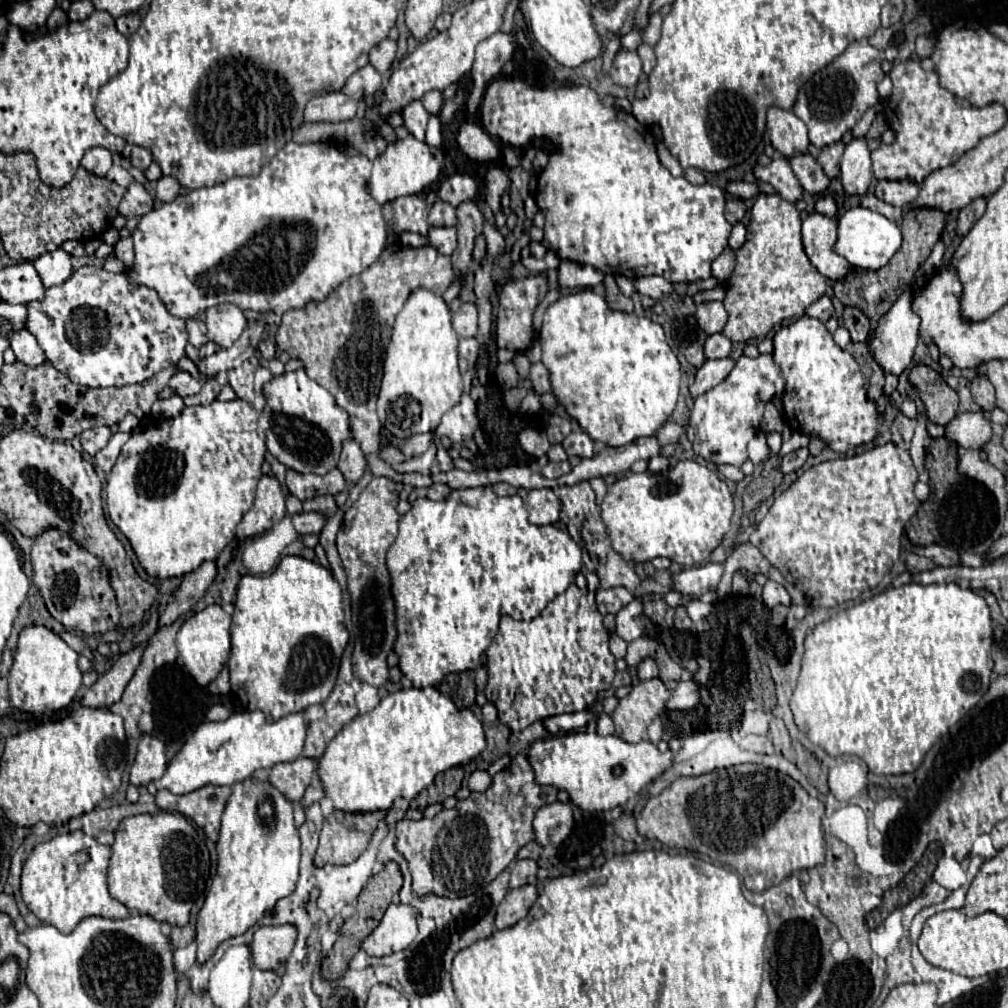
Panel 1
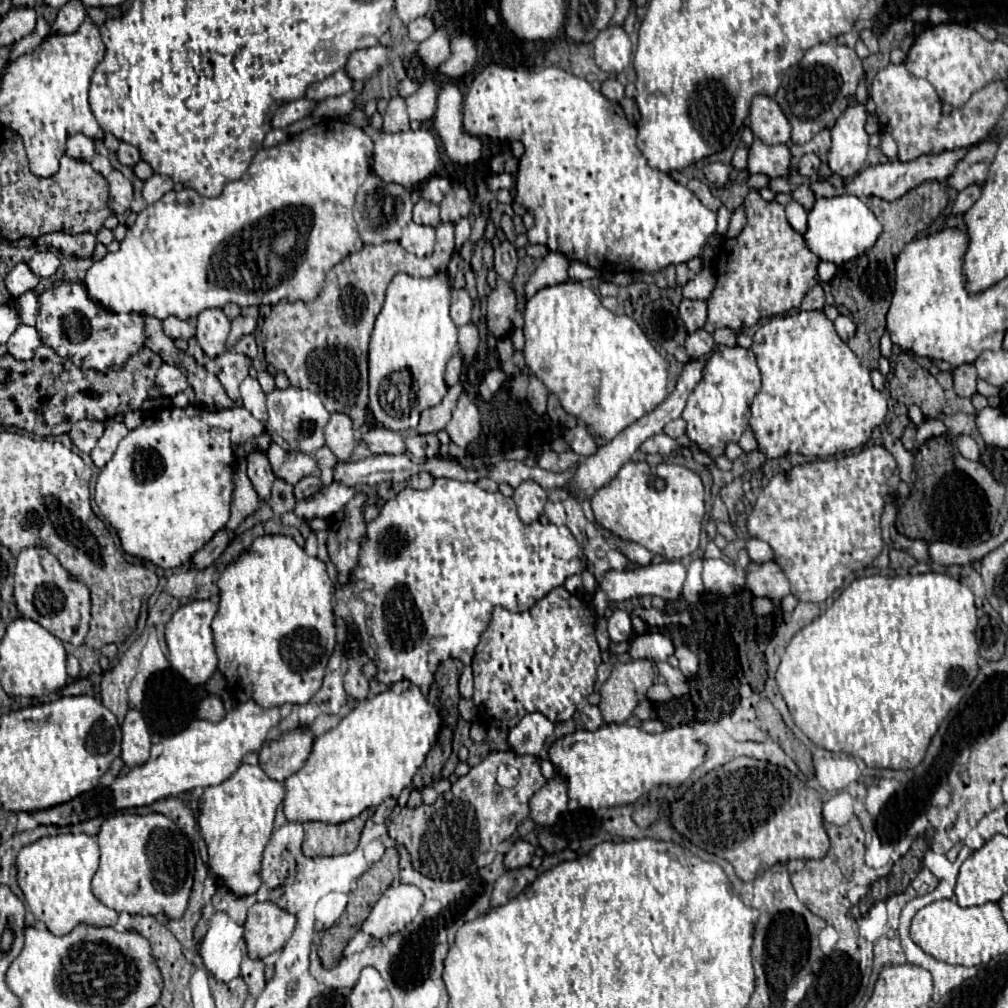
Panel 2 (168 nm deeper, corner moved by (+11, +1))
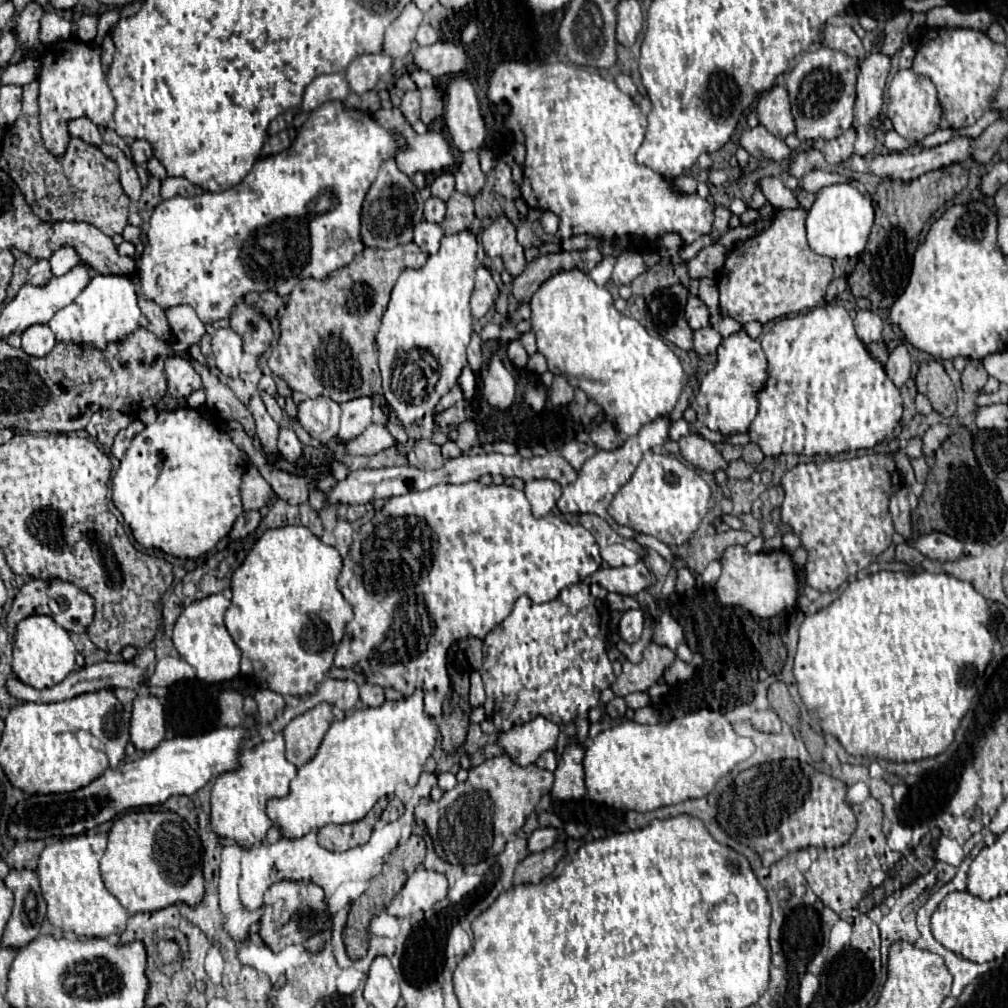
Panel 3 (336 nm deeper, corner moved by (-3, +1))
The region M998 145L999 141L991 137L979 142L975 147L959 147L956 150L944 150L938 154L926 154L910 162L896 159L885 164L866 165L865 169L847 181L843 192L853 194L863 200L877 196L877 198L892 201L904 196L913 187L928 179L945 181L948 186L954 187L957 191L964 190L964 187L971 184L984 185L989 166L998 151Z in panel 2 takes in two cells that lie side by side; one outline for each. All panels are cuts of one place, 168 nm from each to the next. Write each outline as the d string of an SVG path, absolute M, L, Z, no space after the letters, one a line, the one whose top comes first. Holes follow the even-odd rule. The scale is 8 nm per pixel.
M991 137L971 148L967 157L955 166L955 173L947 179L947 185L954 187L957 191L964 190L964 187L971 184L984 185L989 166L998 151L998 145L999 141Z
M959 147L956 150L944 150L938 152L938 154L926 154L910 162L902 162L896 159L885 164L866 165L865 169L862 169L859 174L847 181L843 192L853 194L863 200L867 200L871 196L889 201L896 200L921 182L928 181L928 179L946 182L951 174L955 173L955 166L967 157L971 148L973 147Z

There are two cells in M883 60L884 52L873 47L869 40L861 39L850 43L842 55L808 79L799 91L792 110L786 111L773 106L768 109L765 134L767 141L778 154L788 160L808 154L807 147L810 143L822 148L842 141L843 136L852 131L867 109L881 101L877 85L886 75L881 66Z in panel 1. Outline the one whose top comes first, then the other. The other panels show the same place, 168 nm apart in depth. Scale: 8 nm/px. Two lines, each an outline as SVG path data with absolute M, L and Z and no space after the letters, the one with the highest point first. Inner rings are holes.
M861 39L850 43L847 50L843 51L842 55L833 59L823 70L817 71L803 85L803 88L797 95L797 101L793 107L793 113L805 123L808 129L809 141L815 147L827 147L832 143L842 141L843 136L847 132L852 131L858 121L866 113L867 109L877 105L881 100L877 93L877 85L882 82L885 73L882 69L881 62L884 60L884 52L879 51L879 48L873 47L869 40Z
M771 107L766 114L765 137L770 145L786 159L806 155L810 145L807 126L793 113L780 107Z

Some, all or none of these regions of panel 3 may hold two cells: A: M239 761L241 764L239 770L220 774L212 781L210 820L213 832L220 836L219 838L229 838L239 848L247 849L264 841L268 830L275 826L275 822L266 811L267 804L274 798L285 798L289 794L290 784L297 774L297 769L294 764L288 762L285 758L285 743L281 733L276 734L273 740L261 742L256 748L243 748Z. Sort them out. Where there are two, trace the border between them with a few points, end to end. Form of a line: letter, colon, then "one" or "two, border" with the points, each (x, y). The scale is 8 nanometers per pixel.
A: one

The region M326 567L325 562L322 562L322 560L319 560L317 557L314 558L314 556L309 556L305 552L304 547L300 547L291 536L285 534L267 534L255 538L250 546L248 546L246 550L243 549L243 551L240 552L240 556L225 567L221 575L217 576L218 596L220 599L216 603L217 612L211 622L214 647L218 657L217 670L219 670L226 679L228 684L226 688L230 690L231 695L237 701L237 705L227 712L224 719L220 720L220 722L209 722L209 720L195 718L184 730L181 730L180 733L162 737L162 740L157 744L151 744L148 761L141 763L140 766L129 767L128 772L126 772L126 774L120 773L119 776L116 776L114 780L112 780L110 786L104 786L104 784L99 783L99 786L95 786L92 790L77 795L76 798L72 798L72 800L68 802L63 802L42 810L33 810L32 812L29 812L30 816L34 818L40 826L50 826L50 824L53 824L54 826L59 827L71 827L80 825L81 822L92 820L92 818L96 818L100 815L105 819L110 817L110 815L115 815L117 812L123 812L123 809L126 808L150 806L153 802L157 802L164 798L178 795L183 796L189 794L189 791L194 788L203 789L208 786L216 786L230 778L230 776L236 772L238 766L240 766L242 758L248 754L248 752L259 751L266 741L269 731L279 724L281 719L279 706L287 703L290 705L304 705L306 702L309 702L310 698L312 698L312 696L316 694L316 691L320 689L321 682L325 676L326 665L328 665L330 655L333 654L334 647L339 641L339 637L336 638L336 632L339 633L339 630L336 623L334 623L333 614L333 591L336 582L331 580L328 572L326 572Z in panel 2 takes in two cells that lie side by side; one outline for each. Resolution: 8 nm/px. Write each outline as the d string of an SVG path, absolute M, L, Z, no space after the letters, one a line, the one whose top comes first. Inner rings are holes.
M267 534L258 536L253 542L240 552L240 556L223 569L221 575L217 576L217 587L219 601L217 612L211 622L215 652L218 657L217 670L222 673L226 679L231 695L237 701L237 704L254 700L262 707L282 706L289 703L290 705L304 705L310 701L310 698L320 689L321 682L325 676L326 665L330 655L333 654L334 647L339 641L336 638L336 632L339 633L336 623L334 623L333 614L333 591L336 582L333 582L326 572L326 563L314 556L309 556L304 547L300 547L294 538L285 534Z
M254 700L237 704L220 722L195 718L180 733L162 737L157 744L151 744L148 761L140 766L129 767L128 772L116 776L110 786L99 783L99 786L68 802L33 810L29 812L30 816L40 826L53 824L71 827L100 815L105 819L126 808L150 806L164 798L183 796L194 788L216 786L236 772L248 752L260 750L267 734L279 724L280 719L279 707L262 707Z

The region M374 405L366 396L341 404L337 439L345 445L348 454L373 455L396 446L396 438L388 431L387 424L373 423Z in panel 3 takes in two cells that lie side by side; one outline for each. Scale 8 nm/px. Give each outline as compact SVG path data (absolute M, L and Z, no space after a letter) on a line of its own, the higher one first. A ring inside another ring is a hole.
M361 396L341 404L341 423L337 439L340 443L348 443L373 424L372 411L374 402L370 397Z
M373 423L364 433L344 445L348 454L373 455L395 447L396 444L396 438L388 431L387 424Z

